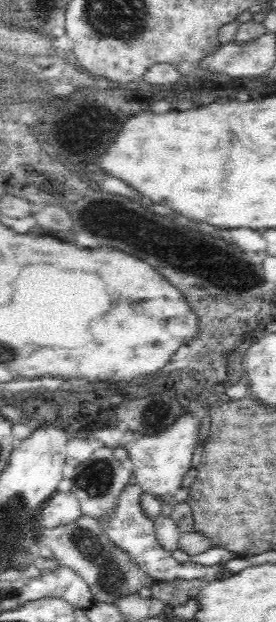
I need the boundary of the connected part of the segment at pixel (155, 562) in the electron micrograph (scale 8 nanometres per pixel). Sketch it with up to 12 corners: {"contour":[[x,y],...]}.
{"contour":[[141,489],[120,494],[109,523],[117,547],[156,582],[235,575],[221,564],[175,561],[157,544],[154,522],[141,507]]}

